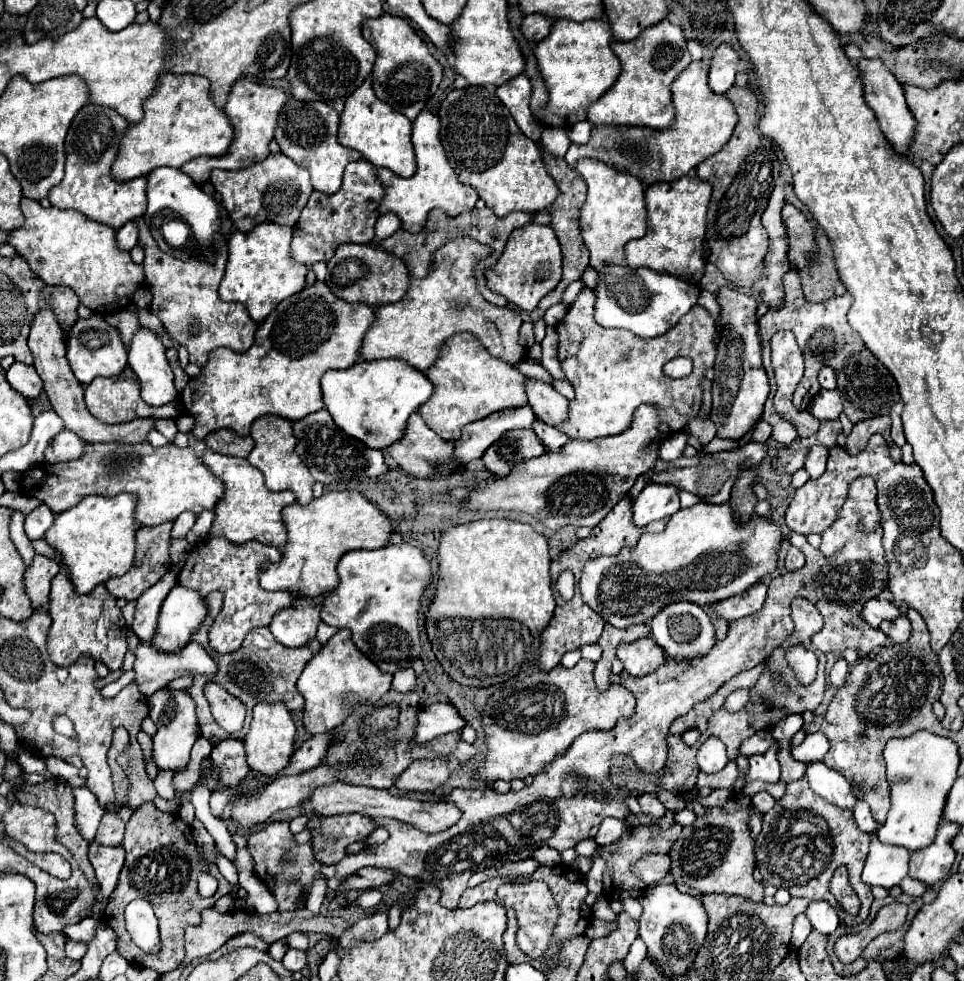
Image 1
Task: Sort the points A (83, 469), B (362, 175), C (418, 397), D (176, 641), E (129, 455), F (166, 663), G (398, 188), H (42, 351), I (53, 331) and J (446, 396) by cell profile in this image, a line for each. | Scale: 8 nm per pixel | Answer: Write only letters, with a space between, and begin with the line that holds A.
A E
B
C
D
F
G
H I
J

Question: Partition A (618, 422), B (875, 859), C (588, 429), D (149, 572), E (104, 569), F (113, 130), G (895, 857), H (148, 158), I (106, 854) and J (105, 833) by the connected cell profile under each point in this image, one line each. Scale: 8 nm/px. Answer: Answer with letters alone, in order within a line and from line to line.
A C
B G
D
E
F
H
I
J

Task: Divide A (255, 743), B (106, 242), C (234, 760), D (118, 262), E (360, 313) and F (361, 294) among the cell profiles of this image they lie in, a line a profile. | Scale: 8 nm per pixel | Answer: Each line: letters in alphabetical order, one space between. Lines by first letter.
A
B D
C
E
F

